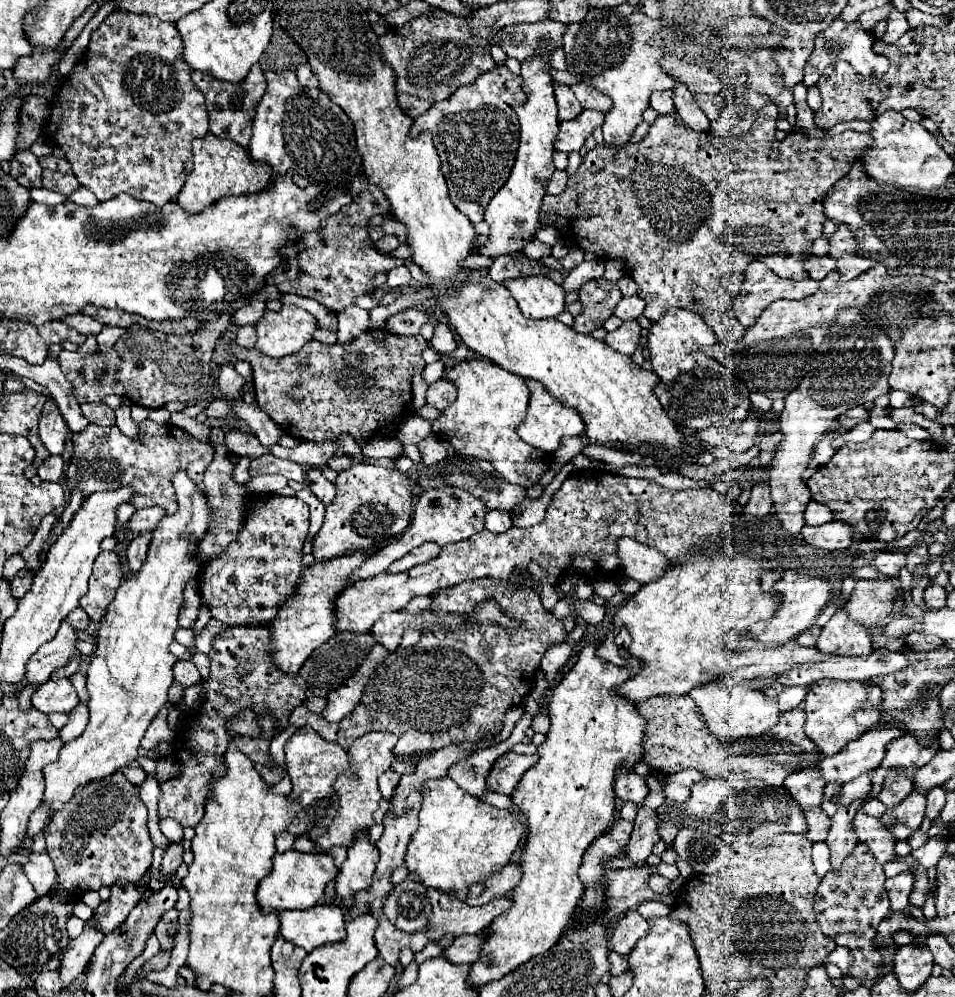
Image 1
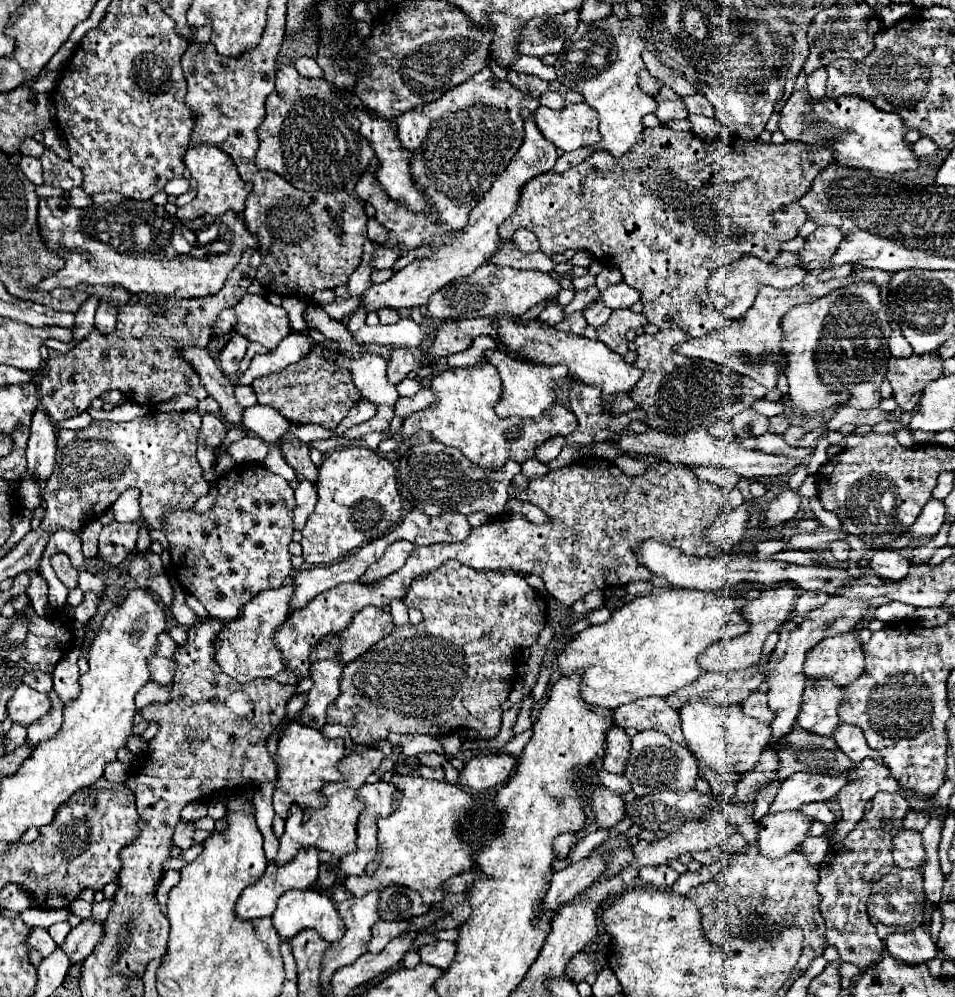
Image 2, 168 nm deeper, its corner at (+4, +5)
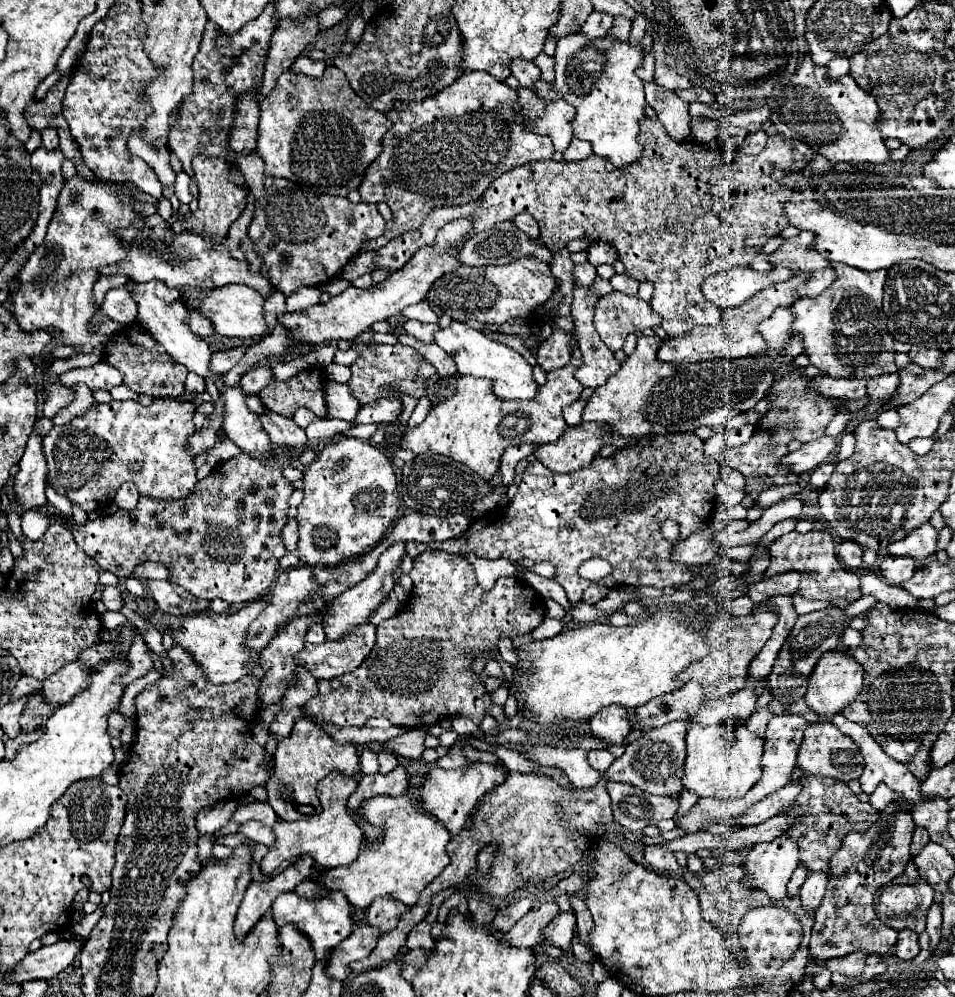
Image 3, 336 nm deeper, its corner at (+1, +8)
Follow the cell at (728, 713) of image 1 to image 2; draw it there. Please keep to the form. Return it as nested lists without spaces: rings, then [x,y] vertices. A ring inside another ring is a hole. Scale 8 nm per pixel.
[[[692,698],[680,710],[682,732],[688,750],[704,768],[714,770],[720,776],[728,774],[746,774],[760,760],[760,752],[770,740],[770,726],[756,718],[748,718],[742,714],[738,704],[732,706],[718,706],[718,704],[704,704],[698,698]]]

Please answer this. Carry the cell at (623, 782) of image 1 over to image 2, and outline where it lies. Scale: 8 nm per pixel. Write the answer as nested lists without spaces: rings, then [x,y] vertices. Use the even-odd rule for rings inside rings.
[[[612,726],[612,730],[606,732],[606,756],[604,756],[604,768],[608,772],[624,772],[626,760],[630,752],[630,738],[626,732],[618,726]]]

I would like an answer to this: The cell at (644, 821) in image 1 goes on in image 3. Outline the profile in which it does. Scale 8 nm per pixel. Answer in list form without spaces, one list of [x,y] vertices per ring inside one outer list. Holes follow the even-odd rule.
[[[557,901],[543,903],[537,909],[531,909],[527,915],[523,915],[505,935],[505,941],[517,947],[535,947],[545,941],[543,929],[559,915]]]

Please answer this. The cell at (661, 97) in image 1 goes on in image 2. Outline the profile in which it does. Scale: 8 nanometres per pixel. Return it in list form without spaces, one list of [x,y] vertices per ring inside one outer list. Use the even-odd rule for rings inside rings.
[[[644,68],[642,72],[640,72],[640,76],[638,76],[638,82],[640,82],[640,88],[642,88],[642,92],[646,92],[646,94],[656,94],[660,88],[662,88],[662,82],[656,82],[652,76],[650,76],[650,72]]]

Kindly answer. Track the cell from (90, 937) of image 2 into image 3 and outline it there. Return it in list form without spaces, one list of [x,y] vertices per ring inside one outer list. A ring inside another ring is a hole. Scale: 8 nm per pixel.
[[[61,939],[53,945],[43,945],[39,951],[29,953],[11,971],[11,981],[33,981],[33,979],[53,979],[57,973],[67,969],[73,959],[81,953],[83,939]]]

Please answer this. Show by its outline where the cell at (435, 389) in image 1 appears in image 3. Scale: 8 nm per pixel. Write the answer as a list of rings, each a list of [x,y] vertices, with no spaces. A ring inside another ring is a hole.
[[[379,399],[379,401],[373,401],[373,403],[367,403],[359,409],[357,413],[357,419],[355,419],[355,425],[359,423],[395,423],[399,419],[403,411],[403,403],[401,399]]]

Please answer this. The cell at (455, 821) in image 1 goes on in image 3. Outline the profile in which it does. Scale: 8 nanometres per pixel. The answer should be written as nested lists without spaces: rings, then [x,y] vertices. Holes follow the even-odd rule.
[[[411,791],[401,797],[371,797],[363,803],[361,815],[373,825],[385,825],[383,839],[371,847],[363,843],[359,857],[351,865],[329,869],[319,881],[327,889],[343,891],[347,901],[359,909],[369,907],[369,903],[379,895],[393,895],[401,903],[413,907],[419,901],[421,891],[443,871],[445,865],[449,865],[449,855],[445,851],[449,831],[419,805]]]

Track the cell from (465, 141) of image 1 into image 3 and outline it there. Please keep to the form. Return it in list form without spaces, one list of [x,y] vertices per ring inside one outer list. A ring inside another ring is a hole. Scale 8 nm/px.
[[[465,71],[453,85],[435,97],[411,105],[395,105],[395,109],[387,113],[387,119],[393,123],[393,127],[385,133],[383,151],[369,165],[359,185],[359,193],[363,203],[385,201],[393,213],[393,219],[387,221],[385,233],[373,241],[367,241],[363,249],[381,249],[393,237],[417,231],[425,217],[437,207],[455,207],[477,201],[505,171],[529,161],[551,159],[555,153],[549,137],[529,131],[527,121],[521,115],[517,91],[503,81],[495,81],[491,73],[483,71]]]

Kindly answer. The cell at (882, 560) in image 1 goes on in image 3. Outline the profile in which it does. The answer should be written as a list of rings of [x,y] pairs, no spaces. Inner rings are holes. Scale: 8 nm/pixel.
[[[897,555],[883,557],[883,561],[879,565],[879,573],[881,573],[881,577],[885,577],[885,581],[889,585],[901,585],[903,581],[911,579],[915,569],[917,567],[915,567],[913,557],[897,557]]]

